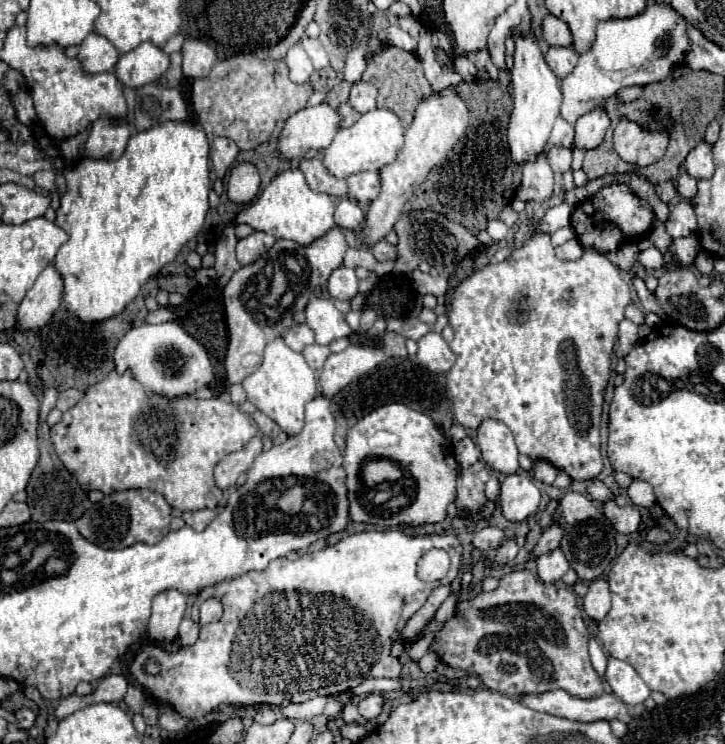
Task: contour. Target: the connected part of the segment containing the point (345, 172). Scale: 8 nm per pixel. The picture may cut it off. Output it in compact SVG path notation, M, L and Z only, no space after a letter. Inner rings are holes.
M375 109L361 115L351 127L339 129L333 143L323 151L323 165L337 179L347 179L359 171L379 171L379 167L393 163L403 145L403 125L399 117L387 109Z

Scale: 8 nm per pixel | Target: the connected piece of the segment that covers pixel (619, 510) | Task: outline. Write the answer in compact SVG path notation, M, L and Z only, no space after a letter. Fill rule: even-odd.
M607 501L603 505L605 509L605 517L611 521L611 525L619 531L619 533L633 533L639 529L639 523L641 523L641 515L639 515L639 509L633 505L633 507L617 507L615 501Z

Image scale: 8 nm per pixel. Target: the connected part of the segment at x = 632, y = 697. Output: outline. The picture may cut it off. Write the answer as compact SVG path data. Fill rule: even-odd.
M609 657L605 681L611 685L613 693L627 705L643 703L647 697L651 697L651 689L643 683L643 679L639 679L637 671L627 661Z

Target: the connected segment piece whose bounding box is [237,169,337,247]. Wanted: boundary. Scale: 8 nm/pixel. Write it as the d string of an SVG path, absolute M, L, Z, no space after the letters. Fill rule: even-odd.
M289 169L277 175L249 205L249 209L237 215L237 223L247 223L255 231L269 233L275 239L291 239L307 247L313 241L327 235L333 227L337 227L333 213L335 213L335 205L331 197L327 193L313 193L305 183L303 173L299 169Z

